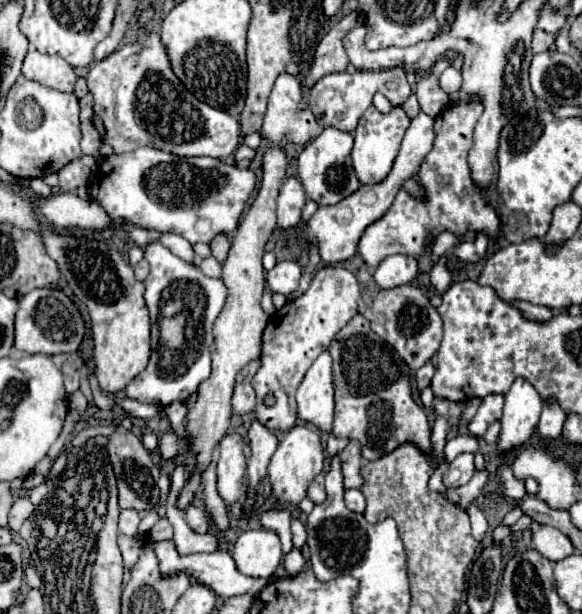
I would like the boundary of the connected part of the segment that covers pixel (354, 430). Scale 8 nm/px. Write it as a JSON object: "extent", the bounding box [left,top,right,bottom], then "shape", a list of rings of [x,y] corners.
{"extent":[329,315,439,469],"shape":[[[355,315],[337,335],[333,337],[329,345],[329,353],[333,357],[333,387],[335,387],[335,423],[333,423],[333,435],[345,437],[345,439],[357,439],[361,443],[361,455],[367,461],[381,459],[383,455],[391,453],[403,443],[413,443],[423,453],[431,457],[433,469],[439,467],[439,457],[433,451],[431,439],[429,439],[429,421],[423,413],[423,409],[413,401],[411,393],[411,371],[407,363],[397,355],[389,343],[385,343],[373,329],[369,327],[369,321],[363,315]]]}

